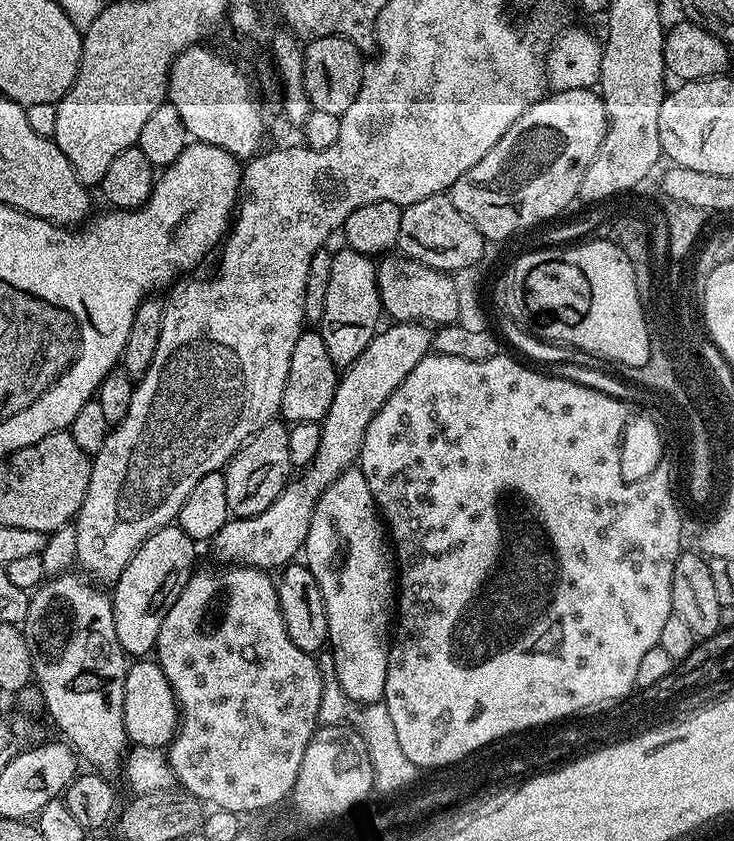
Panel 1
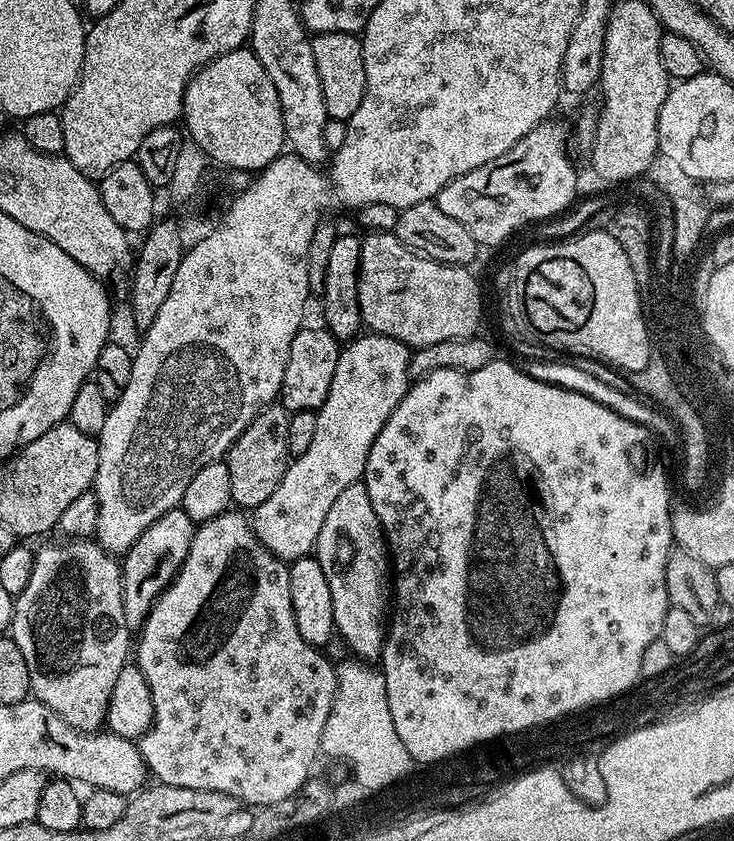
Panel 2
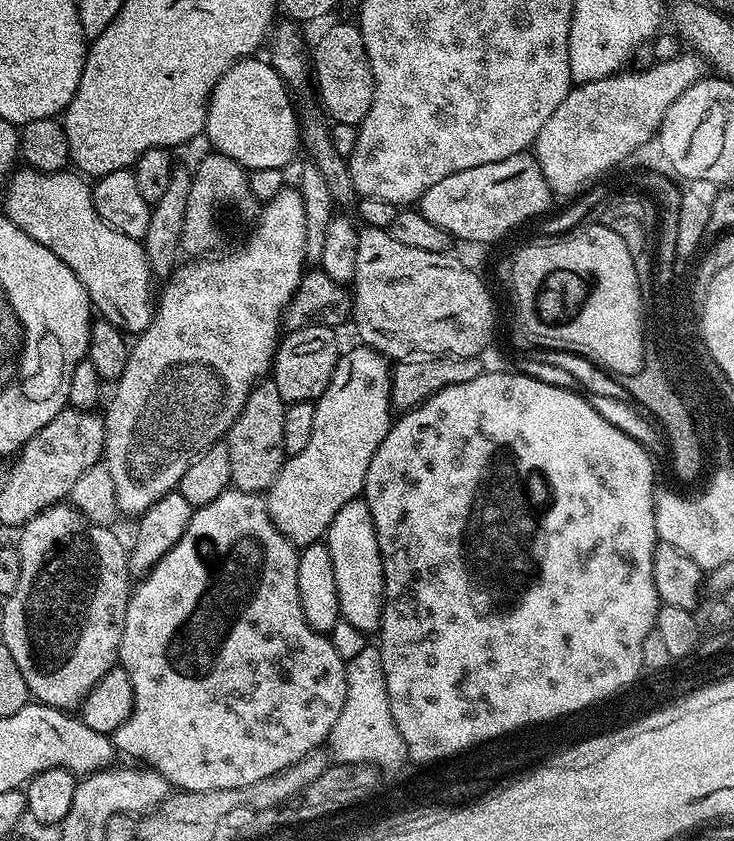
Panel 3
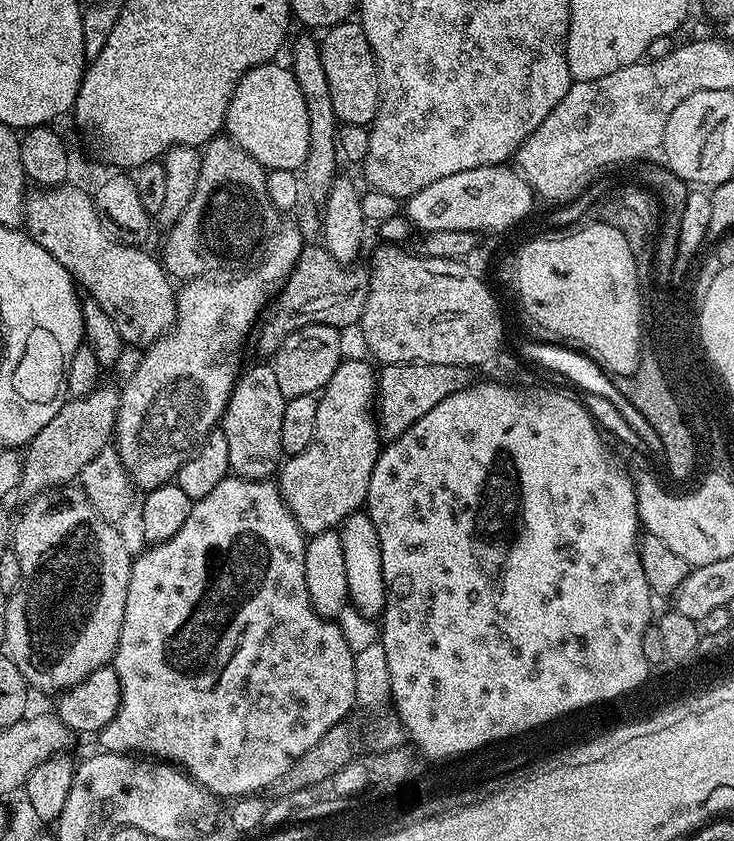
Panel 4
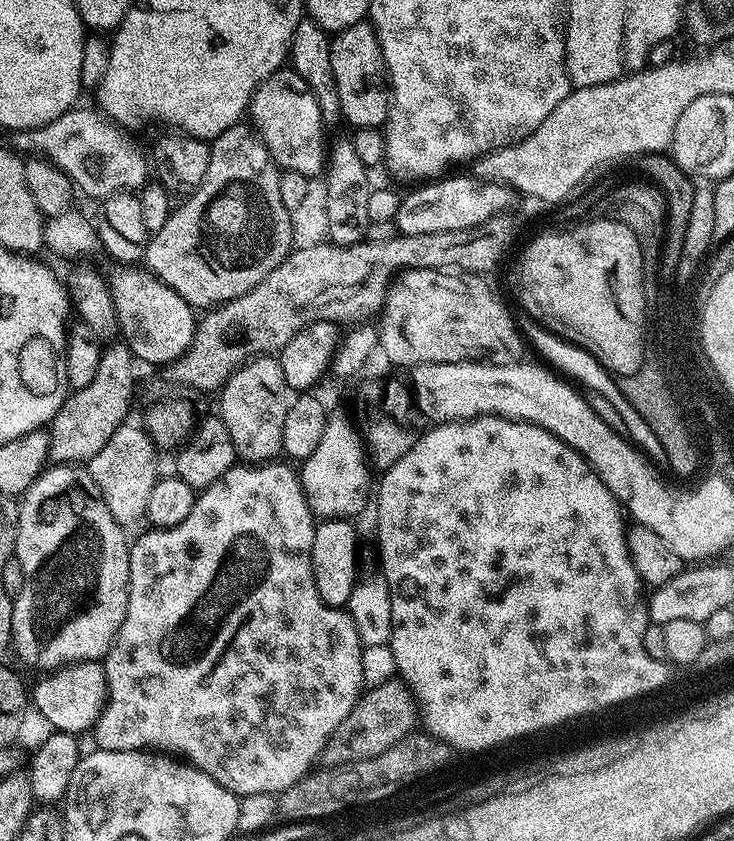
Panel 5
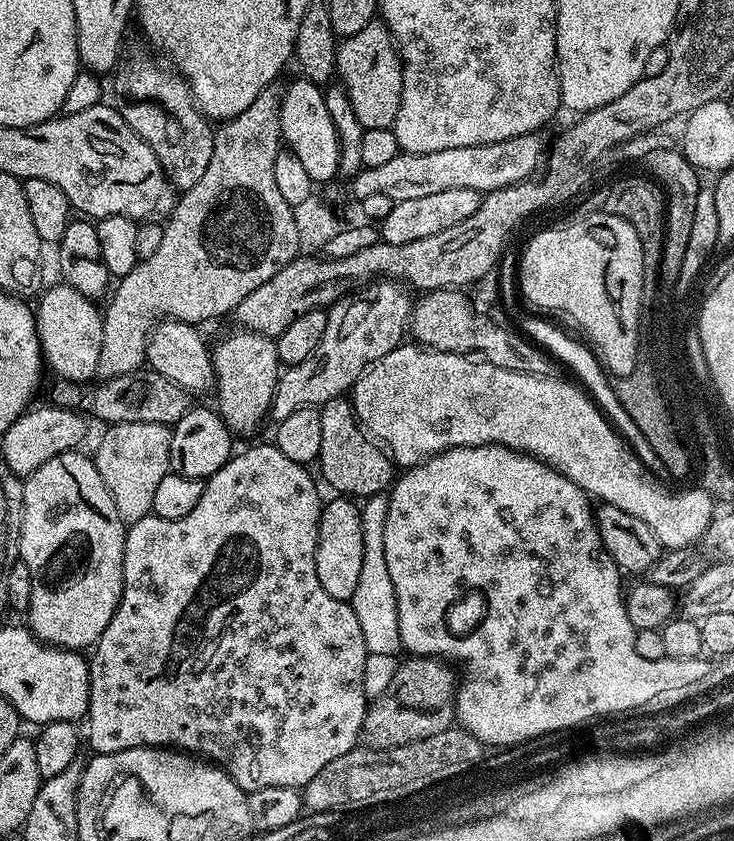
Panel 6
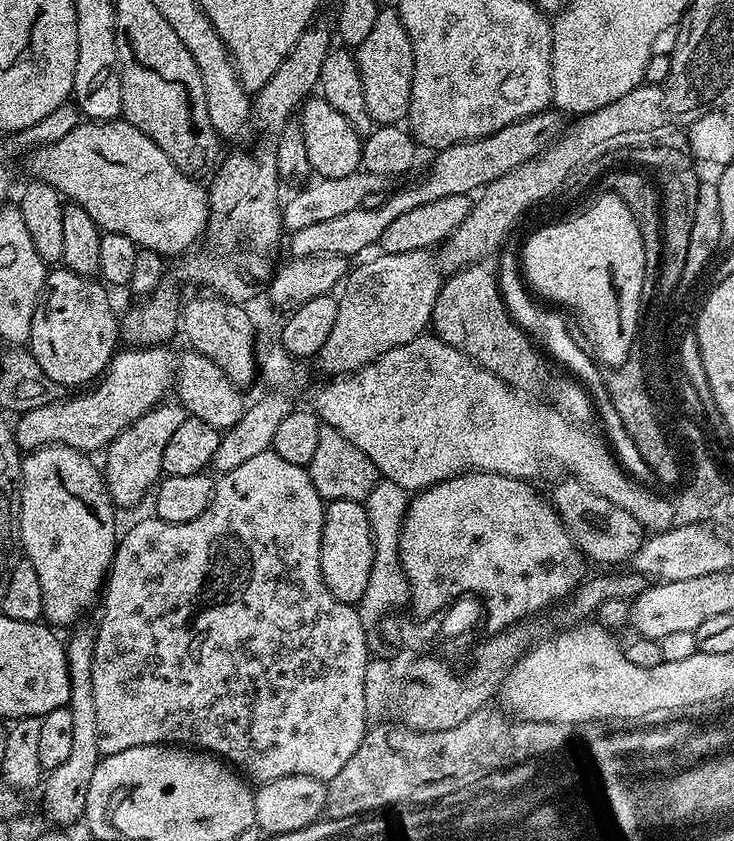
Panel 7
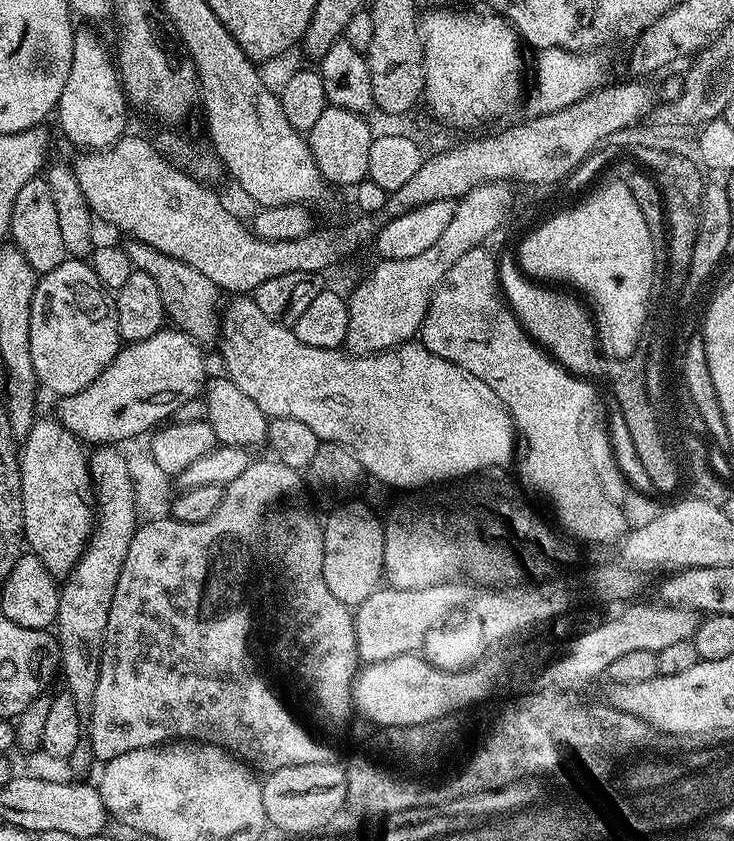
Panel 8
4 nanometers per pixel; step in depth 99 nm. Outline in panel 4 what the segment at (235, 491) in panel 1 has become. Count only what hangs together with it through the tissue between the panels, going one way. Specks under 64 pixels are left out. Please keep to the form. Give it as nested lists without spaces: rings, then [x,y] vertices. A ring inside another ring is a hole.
[[[260,362],[241,371],[228,399],[218,428],[226,438],[226,451],[230,453],[229,473],[243,480],[267,480],[277,475],[282,463],[282,414],[286,397],[278,387],[271,363]]]

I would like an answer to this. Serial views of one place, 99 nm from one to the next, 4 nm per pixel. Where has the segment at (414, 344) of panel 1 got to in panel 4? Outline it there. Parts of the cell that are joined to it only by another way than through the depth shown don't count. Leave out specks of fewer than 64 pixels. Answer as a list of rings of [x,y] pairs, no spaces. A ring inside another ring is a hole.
[[[341,359],[338,370],[334,370],[334,378],[324,391],[319,393],[318,422],[314,430],[314,438],[302,454],[287,457],[278,469],[278,487],[284,495],[284,504],[294,514],[296,525],[305,534],[331,532],[339,529],[346,517],[359,512],[365,507],[370,486],[370,474],[374,470],[376,460],[380,457],[382,439],[376,433],[378,420],[374,415],[374,405],[378,400],[378,376],[364,360]]]

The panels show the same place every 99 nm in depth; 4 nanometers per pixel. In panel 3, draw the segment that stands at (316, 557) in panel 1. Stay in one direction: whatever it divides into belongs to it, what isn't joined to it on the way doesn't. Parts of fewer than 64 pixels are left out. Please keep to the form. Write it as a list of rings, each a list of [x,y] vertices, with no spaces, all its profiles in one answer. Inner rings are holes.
[[[363,498],[346,502],[326,533],[330,550],[330,562],[334,566],[334,583],[338,586],[338,606],[342,620],[365,634],[380,631],[380,619],[384,616],[384,567],[378,550],[378,538],[374,530],[374,518],[370,506]]]

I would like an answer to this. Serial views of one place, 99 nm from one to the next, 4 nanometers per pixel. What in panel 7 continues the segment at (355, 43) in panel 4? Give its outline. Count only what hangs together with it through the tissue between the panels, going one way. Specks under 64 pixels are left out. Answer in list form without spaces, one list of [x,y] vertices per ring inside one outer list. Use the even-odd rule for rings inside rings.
[[[395,7],[380,8],[378,18],[374,18],[374,27],[366,42],[355,45],[354,55],[358,74],[362,78],[362,95],[366,98],[366,110],[377,125],[399,125],[410,110],[410,90],[414,78],[414,50],[402,26],[402,18]]]

